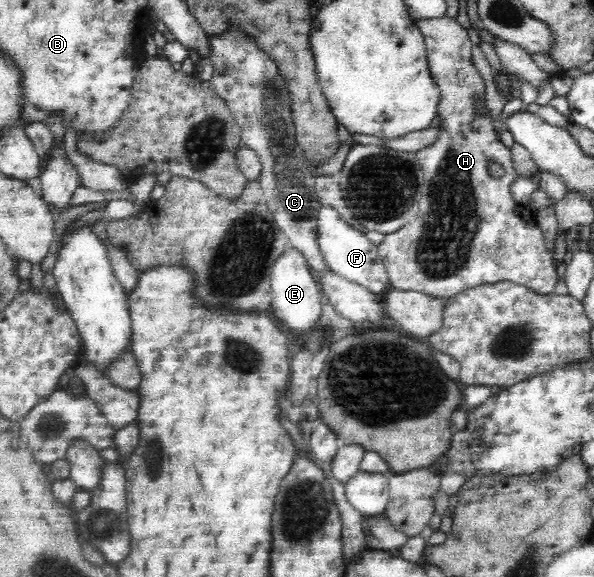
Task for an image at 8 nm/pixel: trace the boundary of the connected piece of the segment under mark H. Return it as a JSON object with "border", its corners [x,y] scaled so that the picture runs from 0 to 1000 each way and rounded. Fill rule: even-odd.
{"border":[[[754,28],[744,36],[700,33],[699,43],[712,59],[726,130],[742,159],[731,215],[736,243],[699,265],[715,312],[707,322],[704,373],[670,400],[650,407],[635,428],[653,473],[655,501],[700,504],[754,518],[798,496],[857,487],[886,496],[904,510],[931,508],[943,475],[938,475],[931,447],[916,421],[914,400],[902,392],[892,395],[865,371],[869,350],[862,347],[859,321],[870,302],[859,258],[835,239],[825,199],[805,201],[798,189],[798,163],[815,163],[815,140],[805,120],[795,114],[795,71],[788,54]],[[832,282],[845,289],[845,305],[838,308],[823,296]]]}

